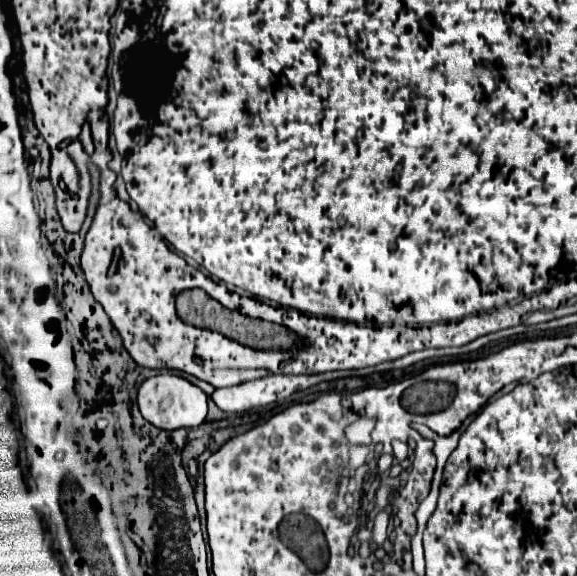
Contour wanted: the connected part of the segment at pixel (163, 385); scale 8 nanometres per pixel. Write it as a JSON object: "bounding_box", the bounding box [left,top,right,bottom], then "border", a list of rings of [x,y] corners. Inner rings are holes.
{"bounding_box":[137,374,207,430],"border":[[[157,374],[153,378],[147,378],[139,386],[137,404],[143,418],[161,430],[199,426],[205,422],[205,416],[207,416],[207,394],[201,388],[193,386],[191,382],[175,374]]]}

